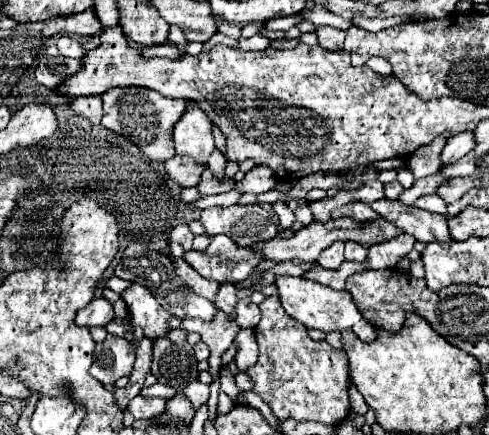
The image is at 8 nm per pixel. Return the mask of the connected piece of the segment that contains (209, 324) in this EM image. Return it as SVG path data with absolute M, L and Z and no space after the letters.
M217 310L215 318L211 320L201 320L201 318L189 318L183 320L181 324L183 330L187 332L197 332L201 336L201 342L205 342L211 350L209 356L209 374L213 382L219 378L219 368L221 368L221 354L231 346L233 338L241 330L235 320L229 320L229 316L221 314Z

